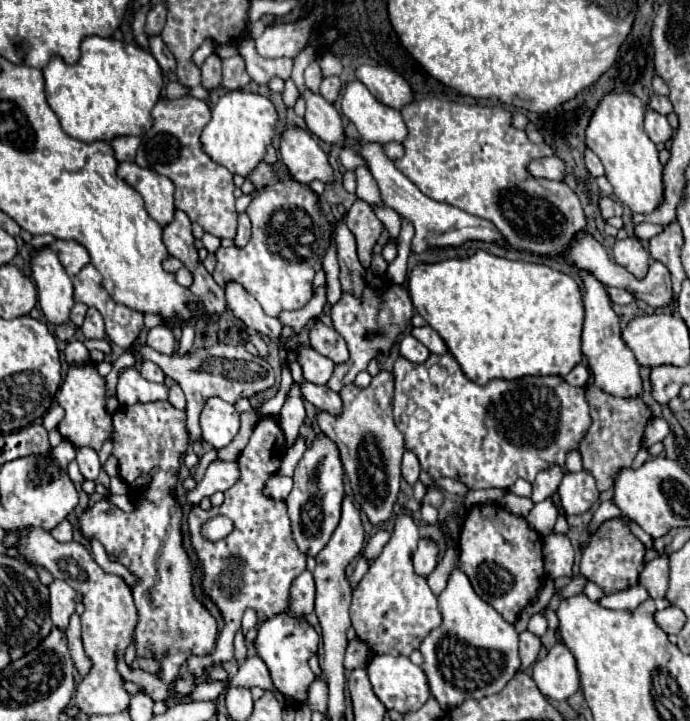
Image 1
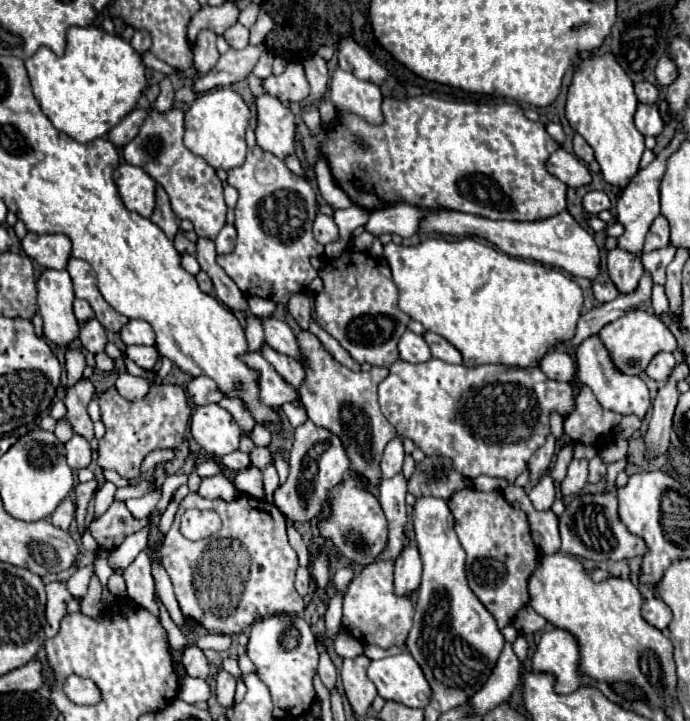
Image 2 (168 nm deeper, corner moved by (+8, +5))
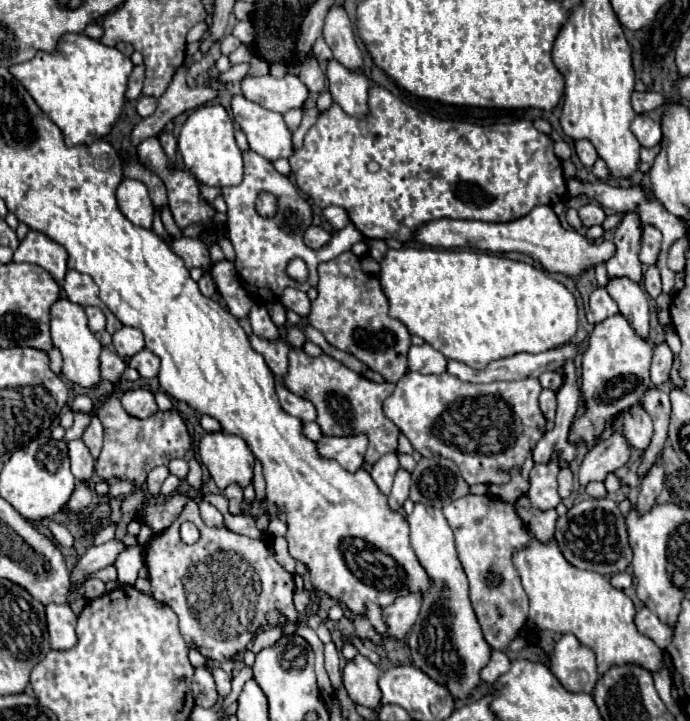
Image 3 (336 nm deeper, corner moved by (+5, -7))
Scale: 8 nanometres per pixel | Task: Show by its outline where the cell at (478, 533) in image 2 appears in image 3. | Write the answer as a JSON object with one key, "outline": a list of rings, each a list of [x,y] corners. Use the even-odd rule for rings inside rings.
{"outline":[[[466,494],[444,506],[444,516],[454,530],[458,558],[470,582],[470,600],[484,638],[494,650],[506,650],[508,642],[528,620],[528,596],[520,584],[512,556],[520,548],[528,548],[530,532],[516,516],[514,506],[504,504],[494,496]]]}

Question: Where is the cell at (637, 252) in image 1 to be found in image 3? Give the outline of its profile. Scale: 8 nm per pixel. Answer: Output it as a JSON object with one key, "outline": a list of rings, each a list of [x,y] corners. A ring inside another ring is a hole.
{"outline":[[[622,276],[622,278],[610,278],[606,284],[606,292],[614,298],[614,302],[620,308],[620,314],[634,326],[634,330],[642,338],[648,338],[650,310],[642,286]]]}

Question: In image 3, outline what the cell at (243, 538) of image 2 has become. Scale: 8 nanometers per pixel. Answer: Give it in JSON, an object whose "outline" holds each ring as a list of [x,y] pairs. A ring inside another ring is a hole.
{"outline":[[[190,500],[178,520],[172,522],[170,528],[166,528],[162,534],[156,534],[150,544],[146,546],[146,566],[150,574],[150,586],[156,600],[162,600],[168,604],[178,620],[180,620],[180,632],[186,640],[186,644],[194,644],[194,648],[200,650],[202,656],[222,662],[230,660],[236,652],[242,652],[248,642],[258,634],[260,628],[266,624],[266,614],[272,610],[278,610],[288,622],[296,622],[300,618],[300,612],[294,608],[292,596],[294,596],[294,576],[284,570],[272,552],[272,540],[270,538],[250,538],[240,536],[226,526],[210,528],[202,522],[198,506],[194,500]],[[182,522],[194,522],[200,530],[200,540],[192,546],[184,544],[180,540],[180,524]]]}

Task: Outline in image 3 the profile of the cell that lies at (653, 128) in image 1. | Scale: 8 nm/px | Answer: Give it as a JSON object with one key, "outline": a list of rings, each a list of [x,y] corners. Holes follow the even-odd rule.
{"outline":[[[638,114],[632,122],[632,132],[636,134],[638,142],[646,148],[656,146],[662,140],[662,126],[660,122],[652,120],[648,114]]]}

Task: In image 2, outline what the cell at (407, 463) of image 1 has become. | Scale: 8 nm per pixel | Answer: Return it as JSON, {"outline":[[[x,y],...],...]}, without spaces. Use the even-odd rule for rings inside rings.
{"outline":[[[393,438],[385,450],[383,450],[383,458],[381,458],[381,478],[391,478],[397,472],[401,472],[403,466],[403,444],[401,438]]]}

